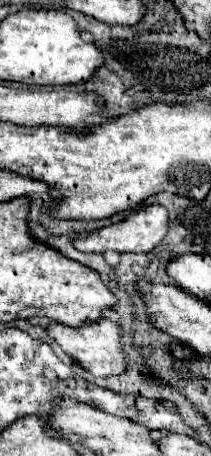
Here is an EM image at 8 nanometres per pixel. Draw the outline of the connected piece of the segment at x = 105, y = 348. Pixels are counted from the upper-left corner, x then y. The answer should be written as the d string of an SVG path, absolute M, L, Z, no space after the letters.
M101 318L97 322L89 322L85 326L63 326L57 322L51 322L47 326L47 334L63 348L67 356L71 356L79 366L83 366L89 374L93 376L115 376L115 374L125 374L125 354L121 350L119 342L119 326L109 320Z

